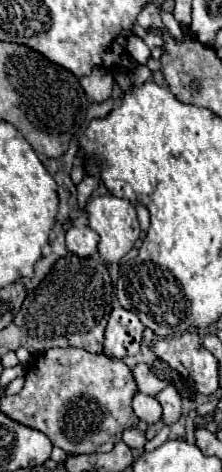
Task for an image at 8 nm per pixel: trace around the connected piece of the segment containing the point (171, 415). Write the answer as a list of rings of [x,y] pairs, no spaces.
[[[172,385],[164,387],[164,389],[156,395],[156,399],[160,401],[160,405],[162,405],[162,409],[164,409],[164,413],[162,413],[162,421],[164,421],[166,425],[170,425],[170,423],[174,423],[174,421],[180,419],[182,403],[180,403],[178,391],[176,391]]]

